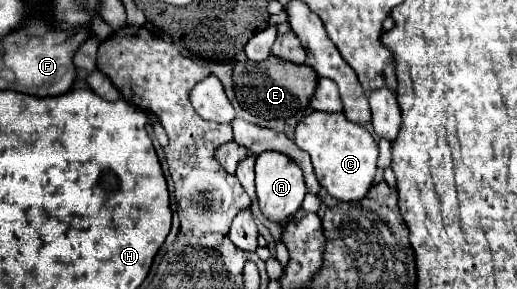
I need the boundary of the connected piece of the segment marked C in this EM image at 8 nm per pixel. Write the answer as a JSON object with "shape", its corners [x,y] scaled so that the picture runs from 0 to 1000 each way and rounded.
{"shape":[[[605,384],[574,433],[571,495],[602,536],[617,633],[652,696],[698,696],[714,668],[729,592],[733,516],[729,481],[702,433],[675,419],[663,391]]]}

